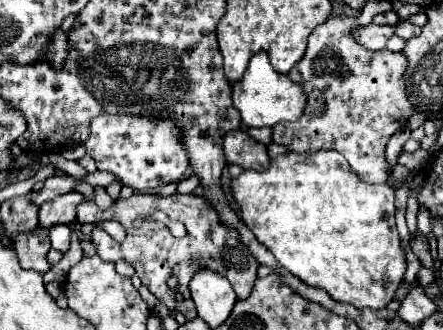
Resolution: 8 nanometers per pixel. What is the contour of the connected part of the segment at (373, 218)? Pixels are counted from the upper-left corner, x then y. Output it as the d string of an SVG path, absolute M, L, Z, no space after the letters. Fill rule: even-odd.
M318 151L314 155L298 155L298 153L290 153L284 157L276 157L270 161L270 167L266 171L244 171L240 177L232 179L232 193L236 199L238 209L242 211L242 221L246 223L246 227L250 227L250 231L256 235L256 239L260 243L264 243L274 257L278 259L278 263L282 263L282 267L286 267L292 275L298 275L298 279L302 279L302 283L310 285L310 287L318 287L324 289L334 301L338 303L350 303L358 309L368 307L368 309L382 309L386 307L392 299L396 289L400 287L404 273L406 273L406 249L402 245L402 239L398 235L396 229L396 207L394 207L394 191L390 189L390 185L368 185L362 179L358 179L358 175L354 175L354 171L350 171L350 165L346 163L346 159L334 151Z

